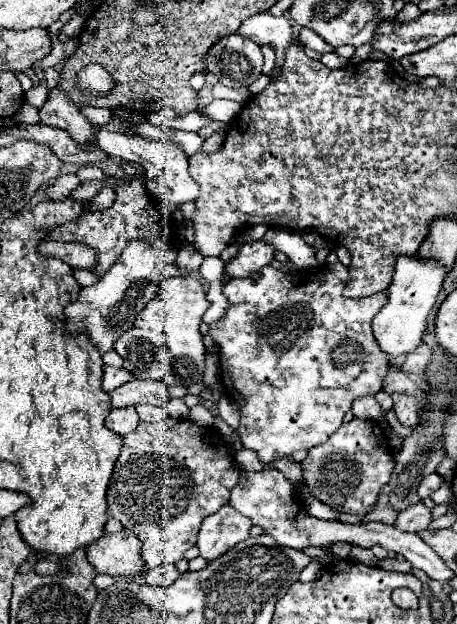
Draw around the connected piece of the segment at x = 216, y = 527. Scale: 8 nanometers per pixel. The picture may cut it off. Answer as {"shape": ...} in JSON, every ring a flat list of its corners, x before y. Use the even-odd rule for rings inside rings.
{"shape":[[228,503,220,507,216,513,202,521,198,531,198,549,206,561,212,561,232,549,236,543,244,541,250,533,250,519,236,513]]}

